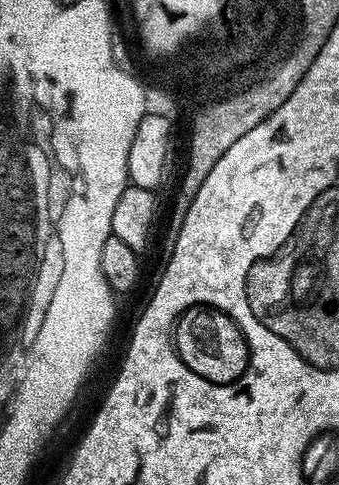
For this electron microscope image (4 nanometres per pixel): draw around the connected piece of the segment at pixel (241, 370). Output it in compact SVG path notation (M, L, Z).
M190 302L190 306L182 306L182 310L174 314L170 350L174 350L174 358L178 358L178 370L186 370L186 374L194 374L198 382L222 390L222 386L238 386L238 382L250 374L248 364L254 342L250 342L250 334L242 330L242 322L238 322L230 310L214 306L214 302Z

